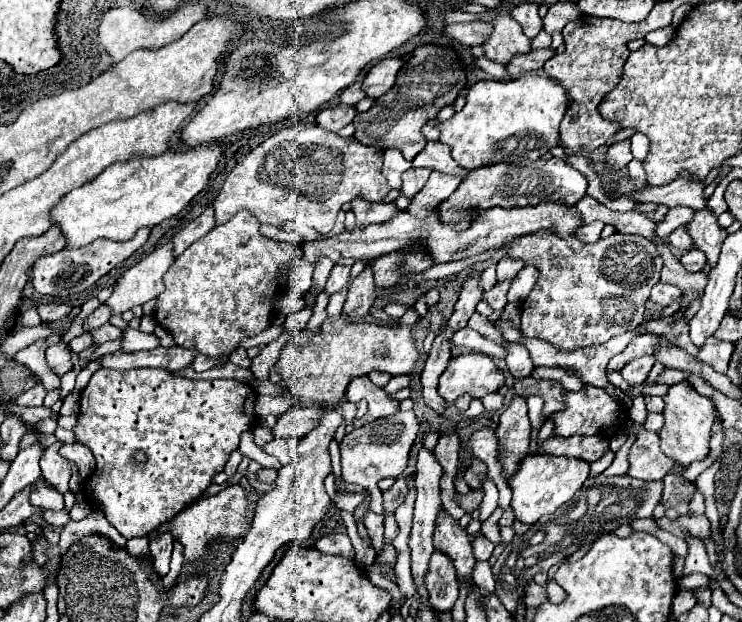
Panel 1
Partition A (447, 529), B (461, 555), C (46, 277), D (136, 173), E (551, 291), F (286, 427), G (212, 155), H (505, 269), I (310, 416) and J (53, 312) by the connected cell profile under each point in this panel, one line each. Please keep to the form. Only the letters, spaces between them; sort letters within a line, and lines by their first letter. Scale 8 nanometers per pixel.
A B
C
D G
E
F I
H
J

